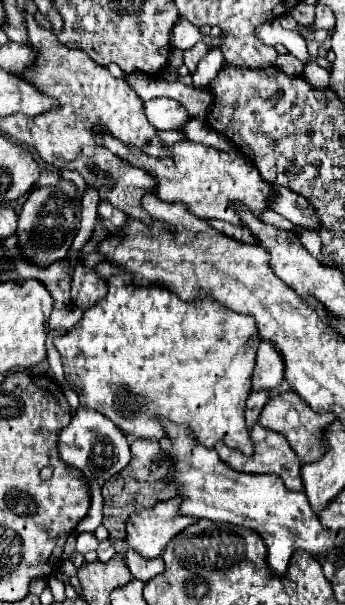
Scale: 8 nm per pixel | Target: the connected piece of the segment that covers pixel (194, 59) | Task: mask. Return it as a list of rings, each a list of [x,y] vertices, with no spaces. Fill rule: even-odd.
[[[197,42],[193,48],[189,48],[189,50],[185,50],[185,66],[191,70],[191,72],[195,72],[195,64],[207,54],[207,44],[205,42]]]

